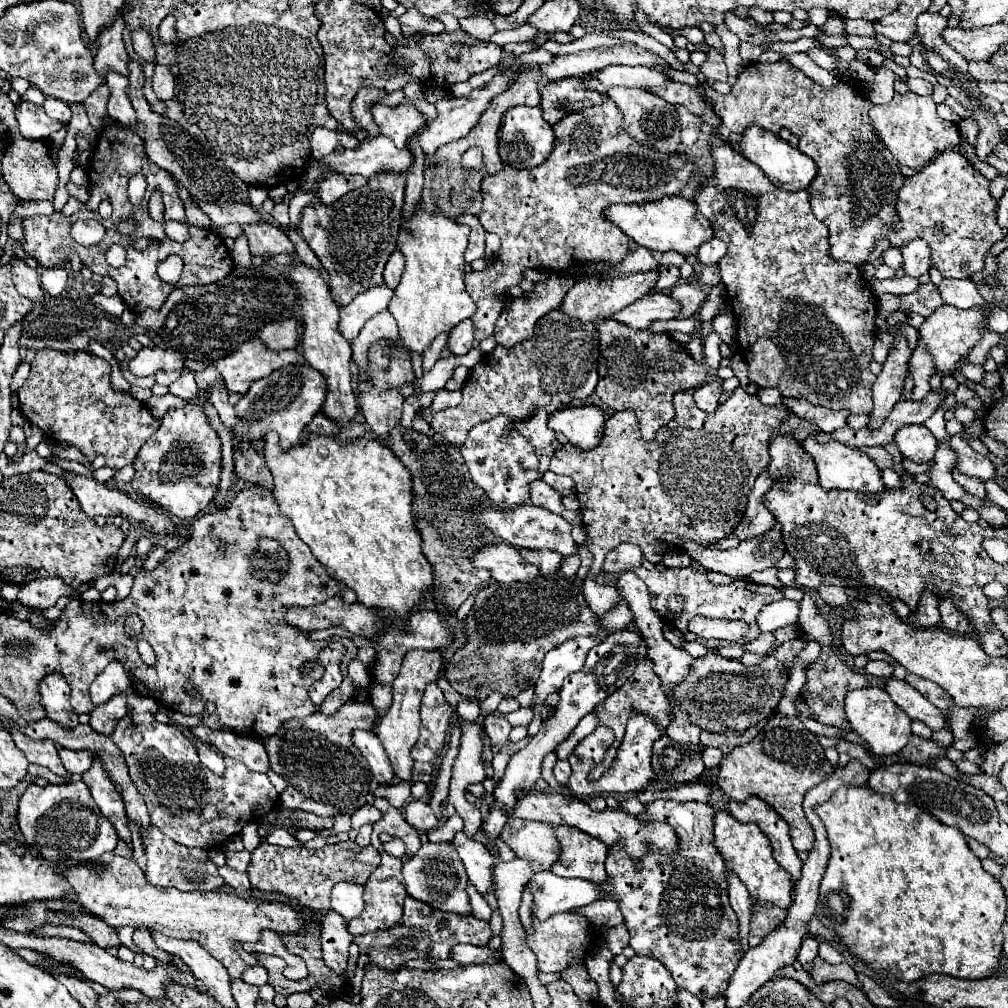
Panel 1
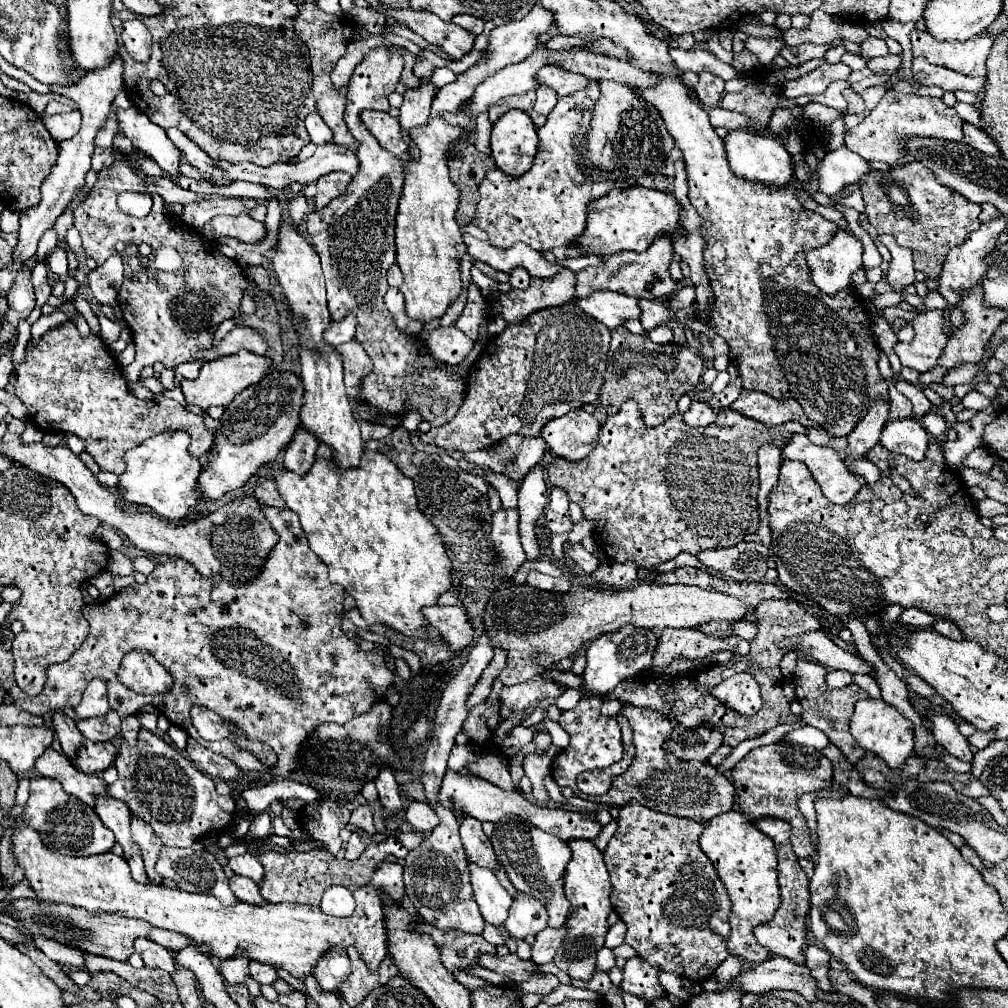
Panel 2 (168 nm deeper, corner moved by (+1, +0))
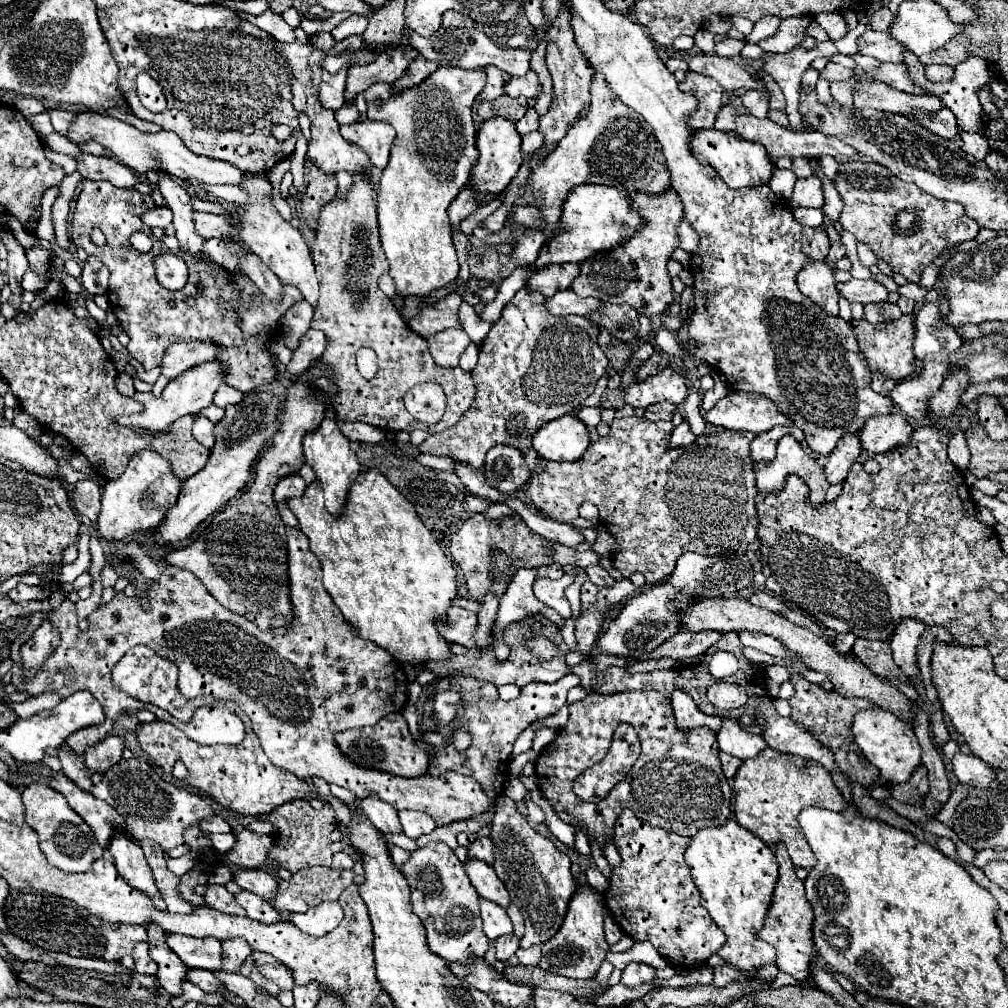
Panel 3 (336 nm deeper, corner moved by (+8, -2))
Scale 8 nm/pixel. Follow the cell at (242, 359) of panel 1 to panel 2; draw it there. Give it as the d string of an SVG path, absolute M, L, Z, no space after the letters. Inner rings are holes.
M238 351L234 355L226 355L214 361L206 361L200 367L200 373L196 379L182 379L182 393L186 397L188 405L196 405L200 409L208 409L212 405L230 405L232 399L236 397L236 393L244 391L250 385L256 385L264 373L268 371L270 361L262 359L260 355L254 355L250 351Z

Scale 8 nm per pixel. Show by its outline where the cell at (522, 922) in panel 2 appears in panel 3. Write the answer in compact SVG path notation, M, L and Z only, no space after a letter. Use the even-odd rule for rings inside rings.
M511 933L511 935L501 935L501 937L497 937L495 947L497 947L497 957L499 957L501 961L507 961L507 959L519 949L519 937L517 937L515 933Z

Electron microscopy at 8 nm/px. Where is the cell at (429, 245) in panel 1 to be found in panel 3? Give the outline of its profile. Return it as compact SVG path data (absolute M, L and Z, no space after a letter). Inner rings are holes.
M437 69L417 85L417 89L407 89L405 93L393 95L389 101L383 101L383 107L377 109L375 101L367 101L367 117L373 121L385 121L395 131L395 143L391 147L389 165L383 169L379 181L377 213L379 213L379 233L381 245L389 261L389 277L395 281L397 295L401 297L425 297L435 289L451 285L459 275L457 251L451 237L451 225L447 219L447 207L469 181L469 173L477 161L475 147L475 127L471 119L471 105L475 97L485 87L487 73L485 69Z

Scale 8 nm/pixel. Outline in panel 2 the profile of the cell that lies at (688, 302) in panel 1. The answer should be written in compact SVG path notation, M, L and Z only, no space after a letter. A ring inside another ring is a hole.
M640 299L640 323L644 327L644 331L652 331L654 327L672 321L676 315L668 311L666 303L668 301L648 301L648 299Z

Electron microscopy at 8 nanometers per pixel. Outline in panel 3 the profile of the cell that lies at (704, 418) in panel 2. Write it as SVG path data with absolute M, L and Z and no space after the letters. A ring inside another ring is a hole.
M681 421L675 429L673 429L673 435L671 435L671 447L683 447L683 445L689 445L695 441L695 435L691 431L691 425L689 421Z

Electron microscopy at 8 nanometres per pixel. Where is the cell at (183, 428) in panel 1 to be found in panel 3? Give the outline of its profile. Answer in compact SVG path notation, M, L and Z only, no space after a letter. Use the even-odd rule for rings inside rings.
M145 449L129 459L127 469L121 477L111 479L103 487L101 513L99 513L99 533L105 539L123 539L141 529L155 529L165 519L167 511L175 505L183 481L173 473L171 461L159 453Z

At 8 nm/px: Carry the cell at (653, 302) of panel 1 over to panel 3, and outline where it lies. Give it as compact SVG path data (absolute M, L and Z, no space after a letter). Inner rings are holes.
M571 289L567 291L557 291L553 297L549 297L545 301L549 313L553 315L589 315L589 313L595 313L595 311L601 311L603 309L603 303L595 297L579 297L577 293L573 293Z

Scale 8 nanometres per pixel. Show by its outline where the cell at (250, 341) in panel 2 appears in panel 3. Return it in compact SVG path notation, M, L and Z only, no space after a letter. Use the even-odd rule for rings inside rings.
M187 341L187 343L173 343L163 357L163 375L167 379L175 379L179 373L185 373L187 369L215 361L221 353L221 345L213 341Z

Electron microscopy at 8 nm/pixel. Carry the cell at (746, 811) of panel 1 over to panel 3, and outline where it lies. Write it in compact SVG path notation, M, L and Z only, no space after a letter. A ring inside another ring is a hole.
M777 843L773 847L777 853L777 863L779 863L779 881L773 891L771 907L765 917L765 927L757 931L757 937L771 943L777 949L777 959L775 965L783 971L793 975L797 981L805 981L809 977L809 963L813 961L815 949L813 949L813 939L811 939L811 921L813 921L813 907L809 905L809 899L805 897L803 891L803 881L795 875L795 867L787 855L787 849L783 843Z

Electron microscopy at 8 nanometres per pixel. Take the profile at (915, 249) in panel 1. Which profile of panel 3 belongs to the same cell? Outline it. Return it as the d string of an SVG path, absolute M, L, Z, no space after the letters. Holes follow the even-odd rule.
M873 277L871 279L851 279L849 283L837 283L837 289L849 301L859 301L859 303L877 303L889 297L887 287L883 287Z

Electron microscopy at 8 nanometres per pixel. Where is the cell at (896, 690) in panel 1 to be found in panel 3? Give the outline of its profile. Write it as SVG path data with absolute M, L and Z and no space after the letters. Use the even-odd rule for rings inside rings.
M955 753L951 763L953 763L953 773L961 783L967 783L981 791L997 789L999 781L995 777L995 771L989 769L989 765L983 763L979 757L971 753Z

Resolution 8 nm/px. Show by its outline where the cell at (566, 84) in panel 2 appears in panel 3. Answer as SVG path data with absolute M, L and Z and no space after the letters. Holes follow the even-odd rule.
M529 71L525 77L513 77L513 81L509 81L509 85L503 87L503 91L511 97L527 97L527 99L535 99L541 93L541 83L539 83L539 75L535 71Z

